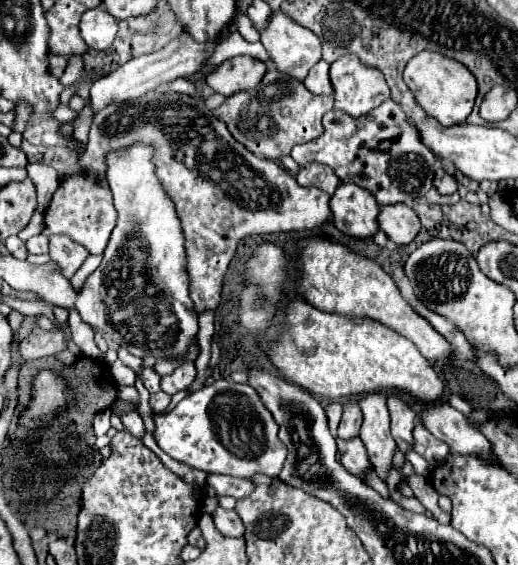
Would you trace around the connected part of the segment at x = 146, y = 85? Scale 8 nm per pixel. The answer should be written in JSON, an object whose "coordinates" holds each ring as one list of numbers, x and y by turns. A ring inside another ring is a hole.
{"coordinates":[[181,33,177,39,173,39,167,47,163,47,157,53,151,55,143,55,137,59,127,61,123,67,119,67,117,71,109,73,107,77,95,81,91,85,91,107,97,113,99,109,107,107,111,101,127,101,127,99,135,99,163,83,169,83,177,77,191,77,195,71,199,71,199,67,203,65,203,61,213,53,213,47,207,45,199,45,195,43,187,33]]}

